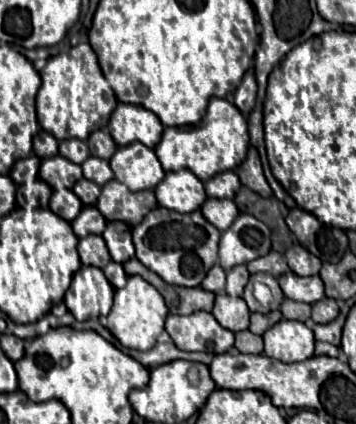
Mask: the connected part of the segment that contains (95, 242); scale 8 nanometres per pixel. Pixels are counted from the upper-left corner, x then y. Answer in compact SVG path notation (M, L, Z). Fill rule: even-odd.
M91 234L89 238L81 238L77 250L79 250L79 258L81 258L81 262L83 262L85 266L105 268L105 266L109 264L109 260L111 260L103 236Z

